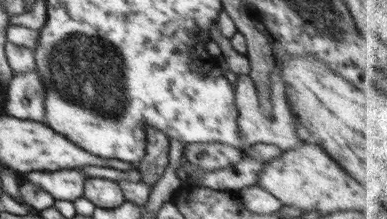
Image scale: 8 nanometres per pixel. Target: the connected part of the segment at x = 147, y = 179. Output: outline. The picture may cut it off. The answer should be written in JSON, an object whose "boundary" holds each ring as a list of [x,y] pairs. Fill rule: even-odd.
{"boundary":[[[148,126],[147,135],[147,153],[144,159],[137,162],[137,169],[141,173],[141,180],[145,184],[154,186],[154,182],[164,174],[169,163],[169,139],[164,132]]]}

